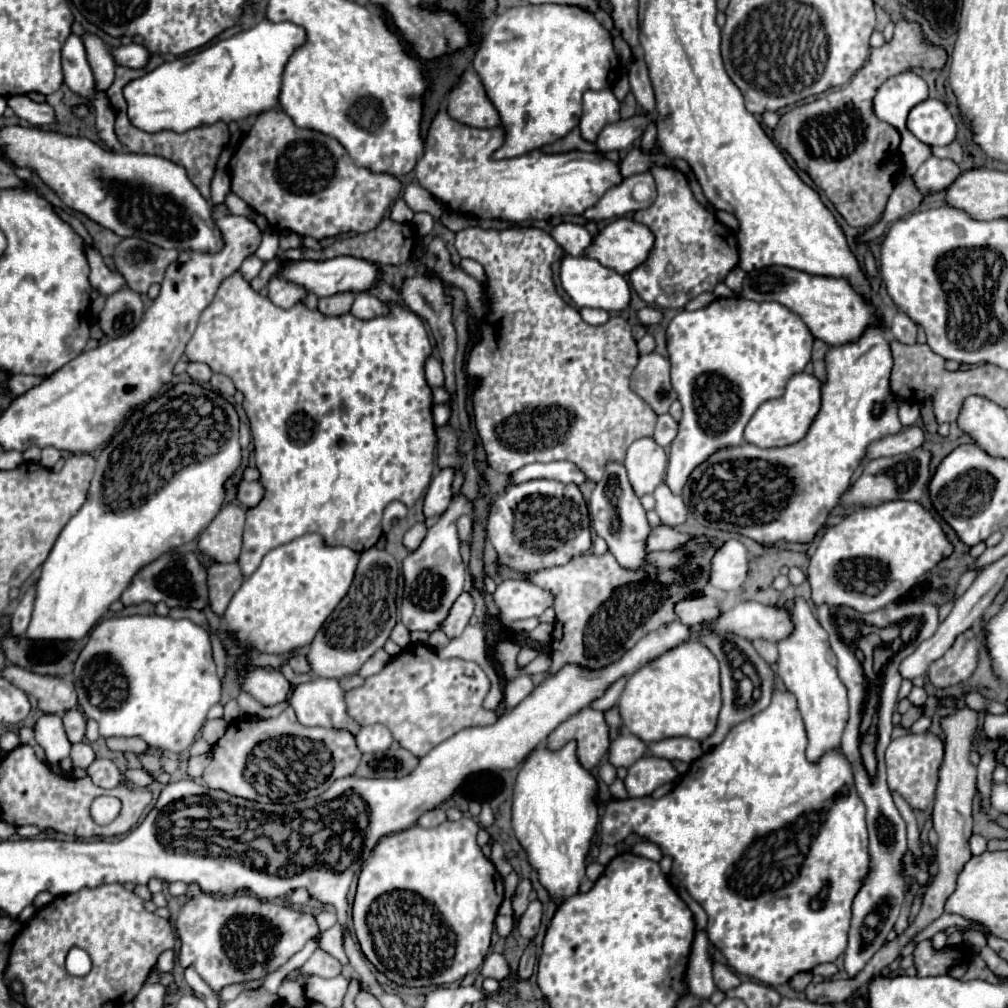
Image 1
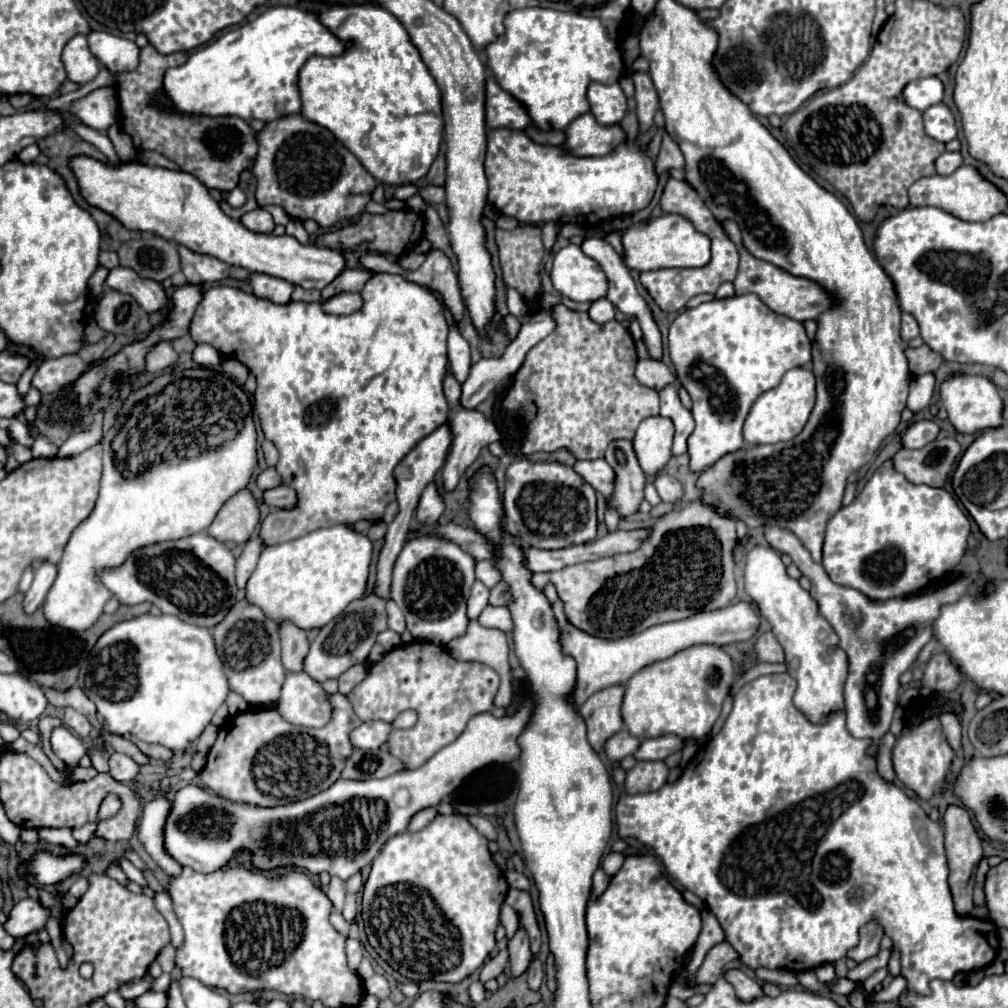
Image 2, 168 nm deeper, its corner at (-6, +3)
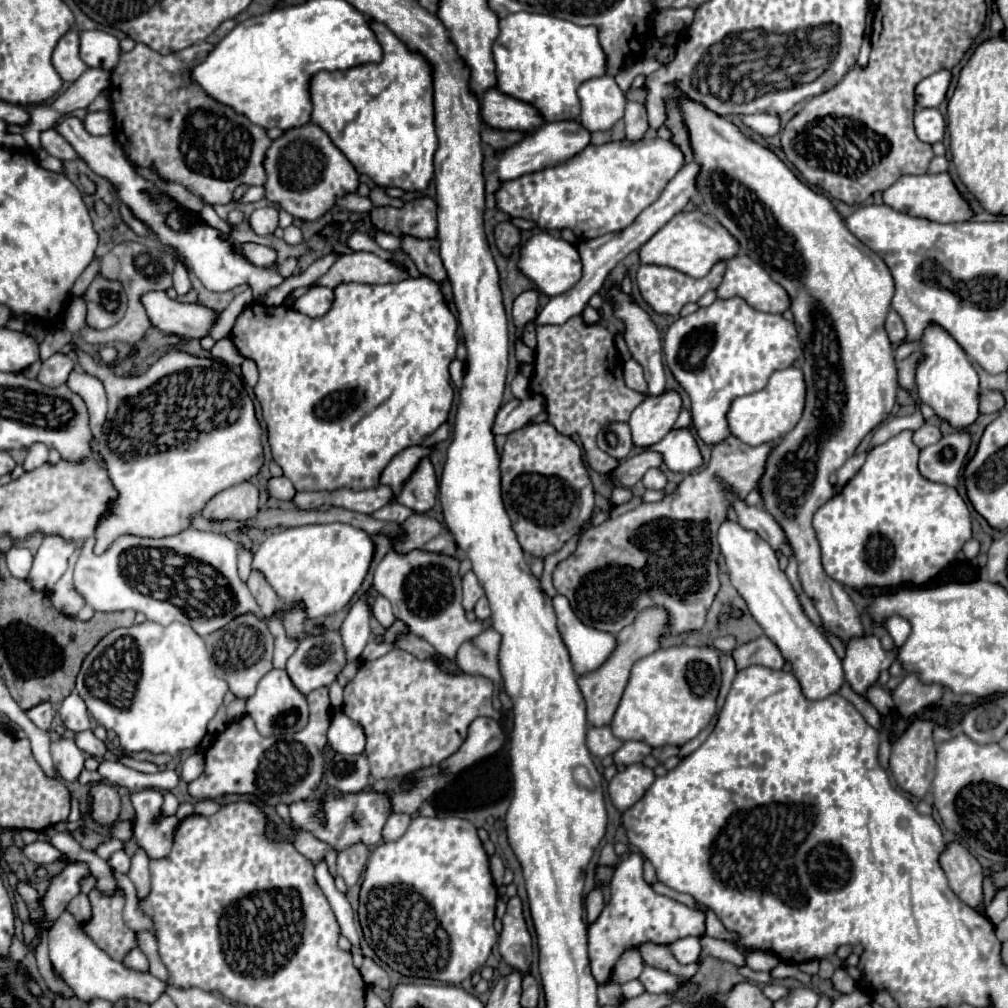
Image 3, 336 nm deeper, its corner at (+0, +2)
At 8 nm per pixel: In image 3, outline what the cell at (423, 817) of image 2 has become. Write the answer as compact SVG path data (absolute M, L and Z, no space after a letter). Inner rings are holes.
M396 812L390 816L390 820L386 822L386 828L384 828L384 840L390 842L390 840L398 840L406 834L408 826L412 822L412 816L410 814L402 814L402 812Z

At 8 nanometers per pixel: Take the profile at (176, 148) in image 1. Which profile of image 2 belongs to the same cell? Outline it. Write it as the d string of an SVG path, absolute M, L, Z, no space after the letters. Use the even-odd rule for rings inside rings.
M152 45L140 51L140 63L134 71L116 77L116 93L120 103L120 127L132 137L138 151L158 151L178 163L182 171L194 175L208 189L232 191L238 185L240 173L252 169L258 151L258 139L252 127L234 115L206 117L178 113L172 101L162 91L164 71L178 67L188 59L186 51L162 55Z

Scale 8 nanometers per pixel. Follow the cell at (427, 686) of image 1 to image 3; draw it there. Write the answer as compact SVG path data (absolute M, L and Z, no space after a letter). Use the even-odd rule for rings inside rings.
M394 648L378 660L362 662L356 678L344 688L342 712L356 720L366 732L366 756L370 760L374 780L390 780L402 778L420 768L442 764L460 748L462 740L466 738L468 724L474 718L486 716L498 720L500 712L496 712L492 706L492 694L494 684L486 676L464 672L448 674L434 660L418 660L416 656Z

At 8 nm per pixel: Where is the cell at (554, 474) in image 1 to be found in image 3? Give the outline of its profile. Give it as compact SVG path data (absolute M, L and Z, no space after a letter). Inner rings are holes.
M644 450L640 454L636 454L634 458L626 458L622 460L612 472L610 472L610 478L622 486L634 486L638 480L642 480L644 472L648 468L654 468L654 466L660 466L662 462L662 456L658 456L658 452L652 452L652 450Z

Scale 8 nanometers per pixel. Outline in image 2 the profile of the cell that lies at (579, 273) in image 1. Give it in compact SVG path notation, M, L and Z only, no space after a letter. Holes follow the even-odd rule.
M574 243L554 253L550 279L558 293L580 303L606 297L608 291L608 281L600 265Z

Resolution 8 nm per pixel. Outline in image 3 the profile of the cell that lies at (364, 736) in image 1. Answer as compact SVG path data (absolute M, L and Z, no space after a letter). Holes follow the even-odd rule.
M334 712L328 730L328 744L334 752L340 754L362 754L366 746L366 734L360 724L356 724L342 712Z

